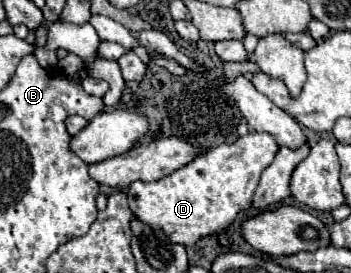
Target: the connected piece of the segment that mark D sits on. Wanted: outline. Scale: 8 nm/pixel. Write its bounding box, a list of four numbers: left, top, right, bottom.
[128,133,278,245]

